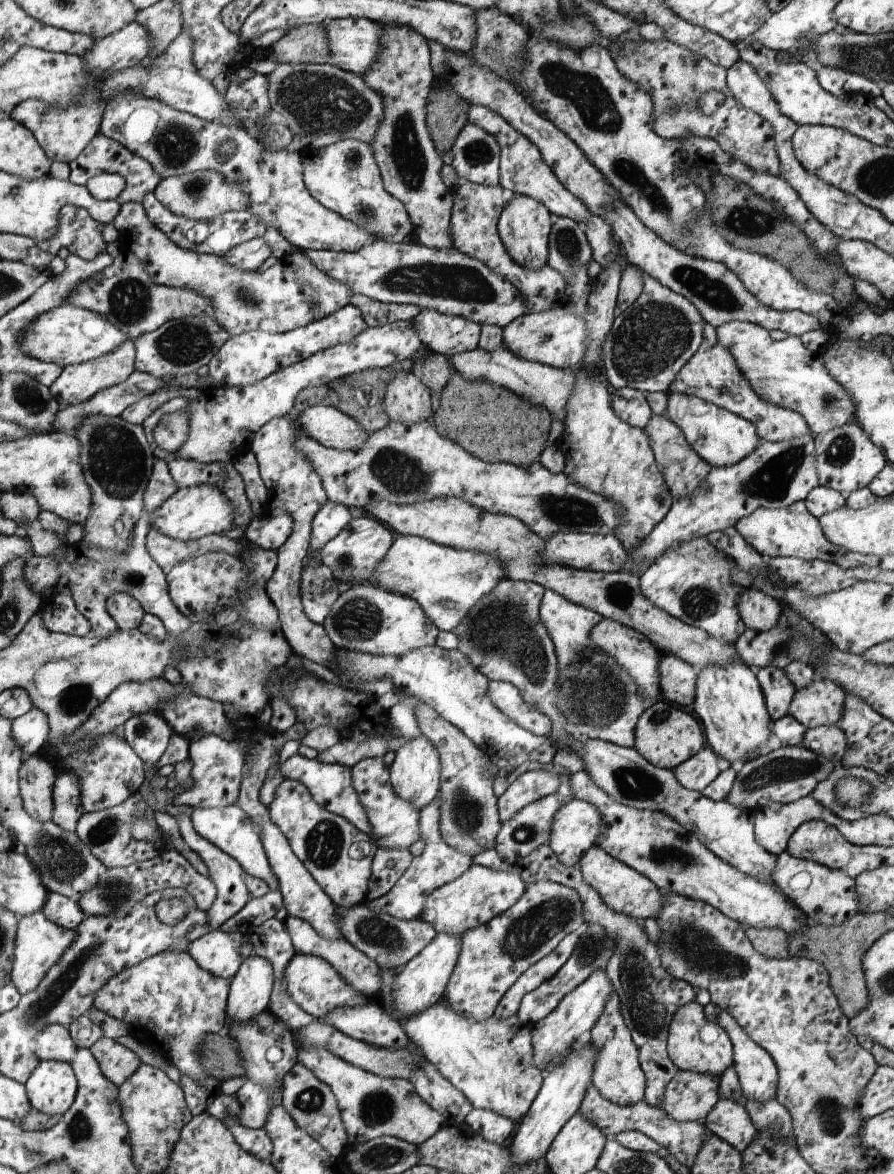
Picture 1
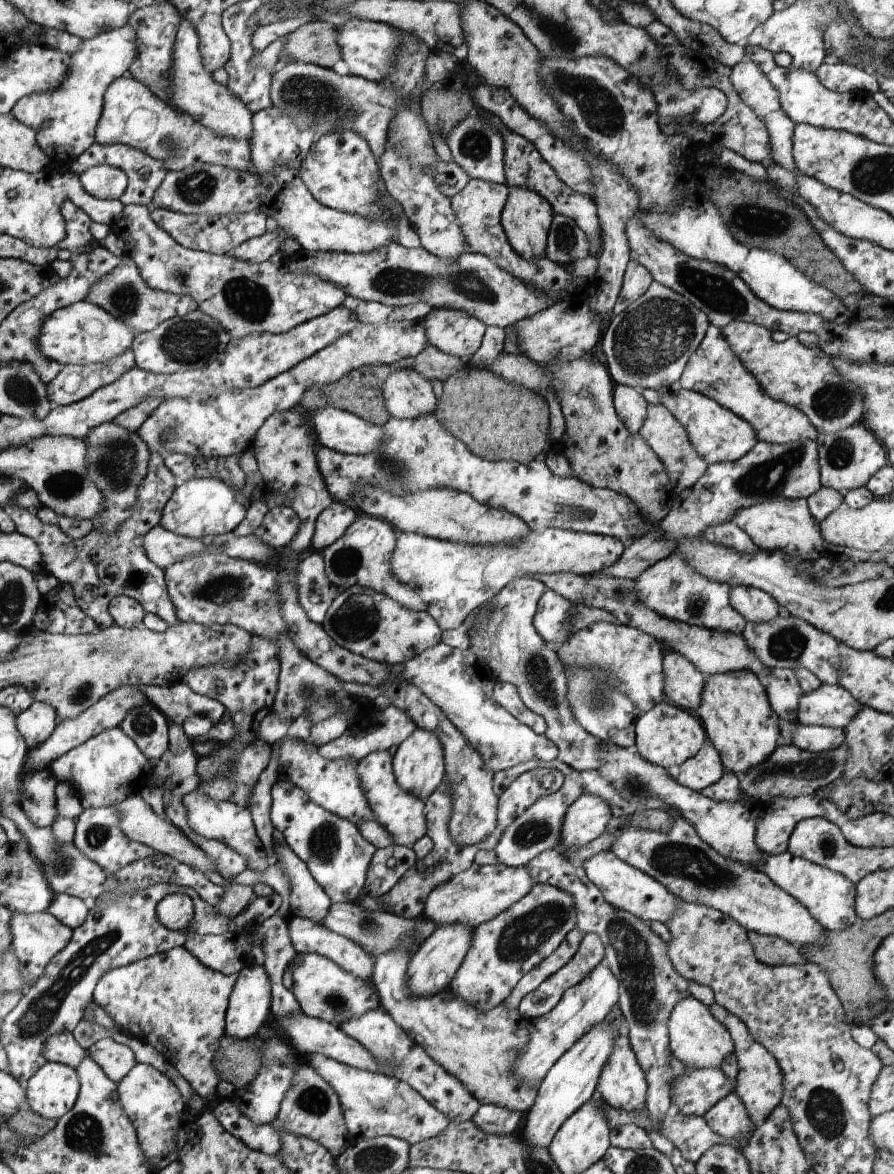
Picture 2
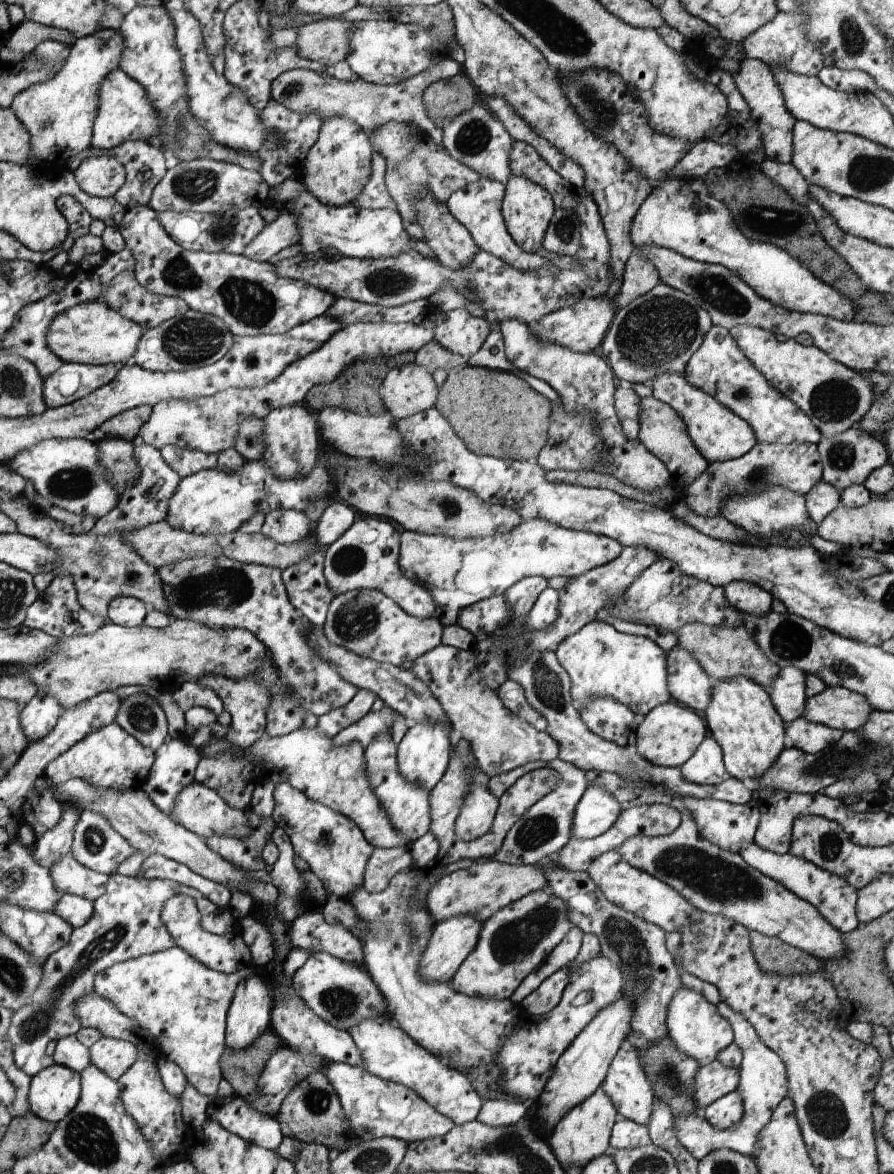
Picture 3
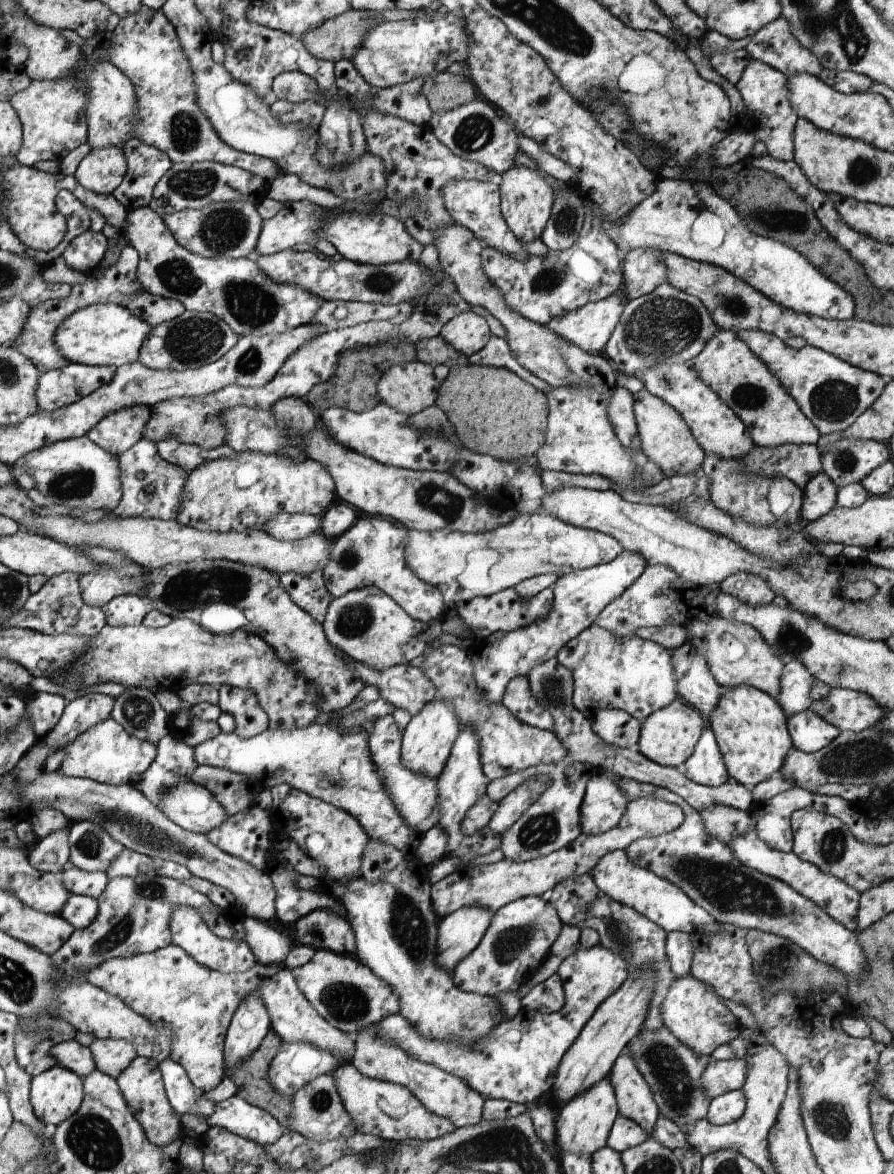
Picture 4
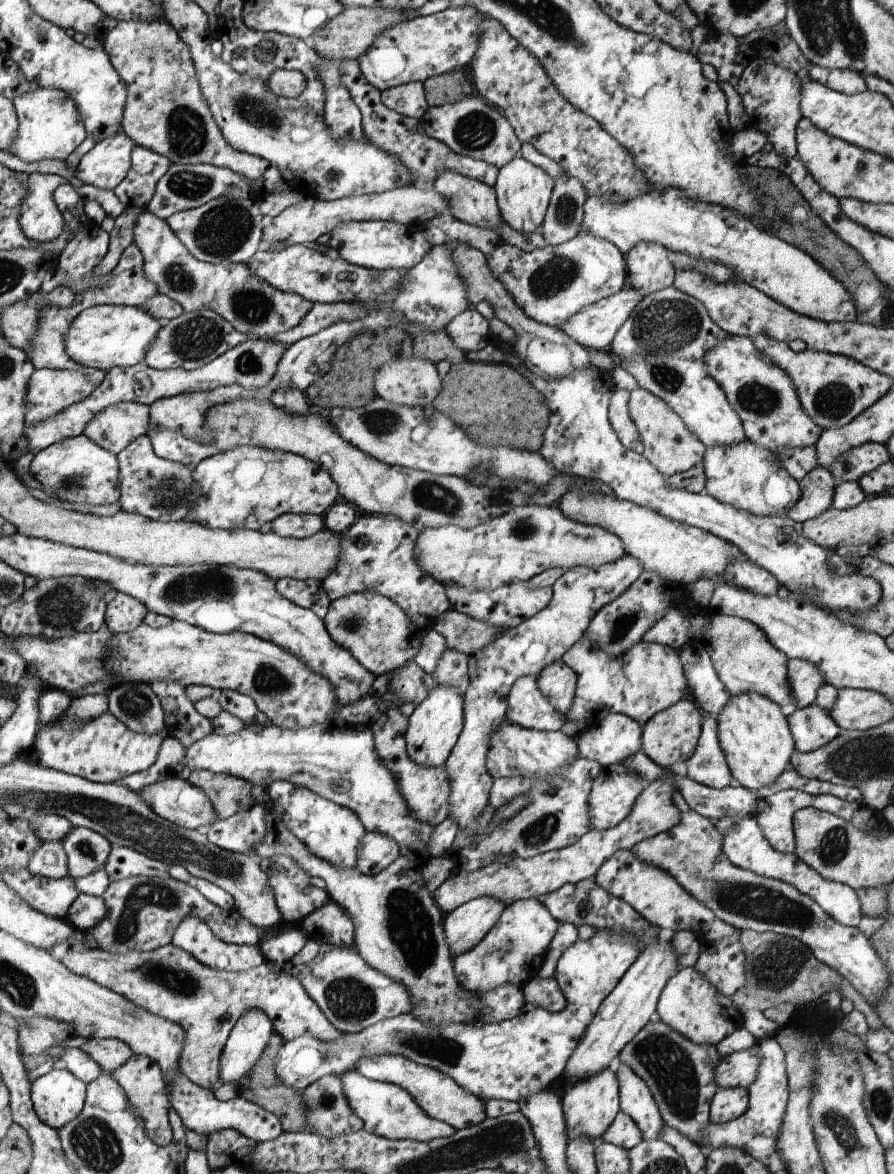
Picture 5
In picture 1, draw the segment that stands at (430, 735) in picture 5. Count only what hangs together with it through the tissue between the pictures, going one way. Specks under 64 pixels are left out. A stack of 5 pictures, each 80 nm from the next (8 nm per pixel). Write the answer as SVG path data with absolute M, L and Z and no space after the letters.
M423 734L408 740L397 750L389 773L393 791L414 808L422 810L438 798L441 788L441 759L436 747Z

